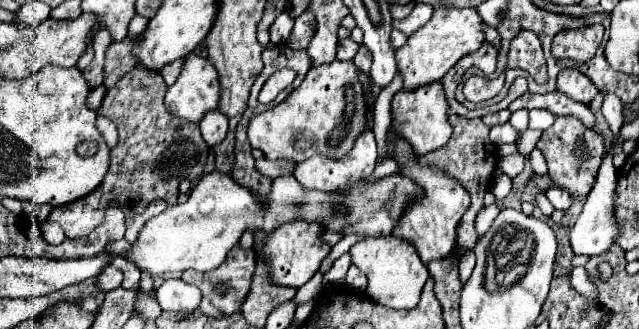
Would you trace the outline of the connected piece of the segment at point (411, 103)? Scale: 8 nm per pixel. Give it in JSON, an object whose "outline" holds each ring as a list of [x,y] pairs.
{"outline":[[[431,83],[427,87],[419,87],[419,91],[399,91],[393,97],[391,103],[391,127],[387,131],[387,155],[391,157],[395,153],[395,143],[399,139],[407,141],[413,147],[413,155],[425,155],[433,149],[443,147],[449,137],[451,137],[451,125],[447,123],[447,115],[449,115],[449,107],[447,107],[447,99],[443,95],[443,85]]]}

